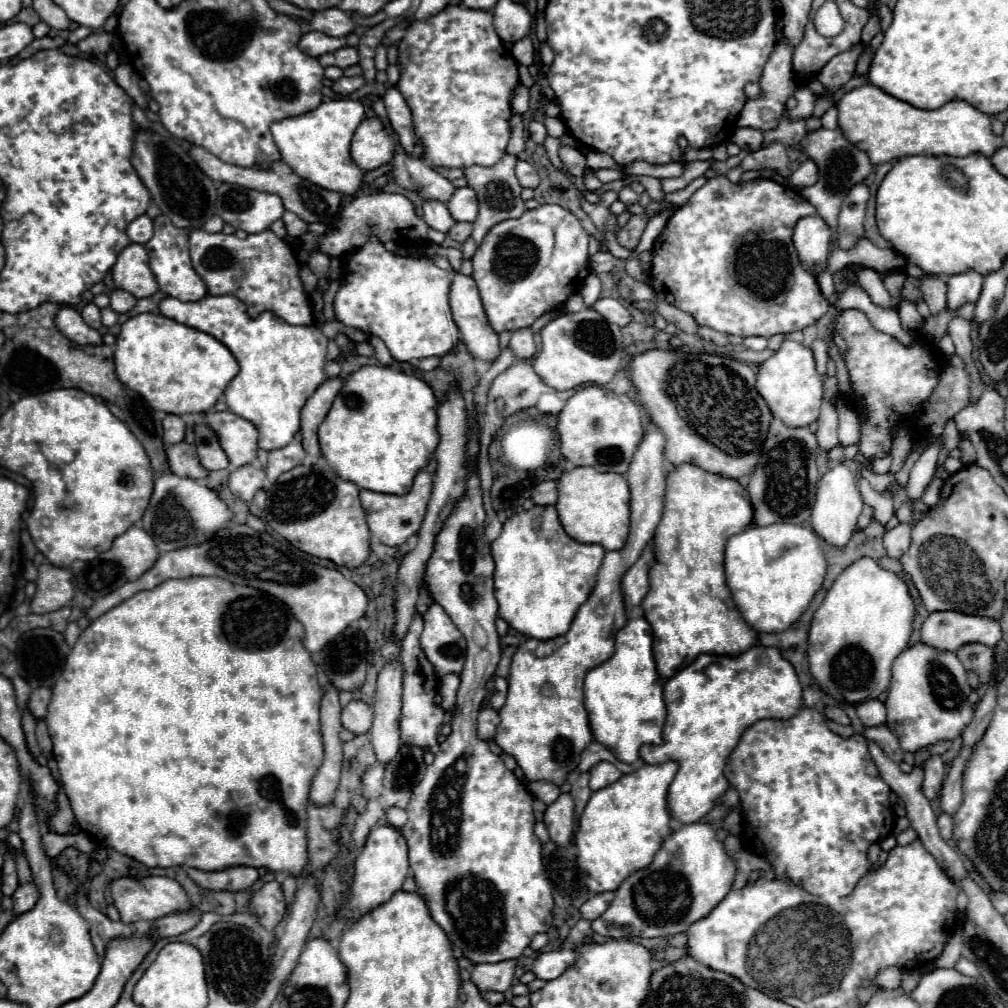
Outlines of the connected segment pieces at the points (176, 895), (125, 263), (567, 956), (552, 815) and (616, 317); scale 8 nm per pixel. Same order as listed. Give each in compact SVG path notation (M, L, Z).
M122 877L122 879L112 881L110 889L112 889L114 907L118 909L122 923L136 923L140 919L156 921L156 919L160 919L164 915L188 911L188 909L194 907L190 897L182 889L182 885L178 881L174 881L174 879L168 879L168 877L146 877L146 879Z
M130 243L112 267L112 279L118 289L132 293L136 299L150 297L158 291L156 277L148 265L148 253L144 245Z
M560 949L560 951L548 951L548 953L540 953L534 963L532 963L532 973L538 977L538 979L556 979L560 977L566 967L570 963L574 963L576 959L576 953L574 951L568 951L568 949Z
M560 793L560 797L546 807L544 825L556 845L570 843L574 833L574 801L568 793Z
M610 297L598 299L598 301L594 301L592 309L596 309L608 323L616 323L620 327L628 325L632 321L632 315L630 315L628 307L618 299L610 299Z

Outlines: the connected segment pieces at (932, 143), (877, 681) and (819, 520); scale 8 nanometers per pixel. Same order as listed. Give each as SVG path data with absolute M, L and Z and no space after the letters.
M868 83L844 93L836 107L840 129L858 149L868 153L874 165L908 155L966 157L970 153L982 153L984 157L992 157L1002 145L1002 137L992 133L990 117L966 101L950 101L940 109L926 111L916 109Z
M872 557L850 563L816 609L808 635L808 663L824 693L838 703L860 703L886 691L894 659L908 647L914 601L902 577L886 571Z
M838 463L838 467L832 467L826 471L826 475L820 479L818 483L818 491L816 491L816 501L812 507L812 529L828 543L834 547L844 547L848 543L848 539L854 533L856 521L862 513L864 501L862 495L858 491L858 483L856 483L856 473L846 465L846 463Z

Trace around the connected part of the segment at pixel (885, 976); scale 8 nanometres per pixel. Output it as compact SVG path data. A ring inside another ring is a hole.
M888 967L888 969L882 969L872 981L868 981L870 985L880 985L880 987L894 987L898 985L902 979L902 969L898 967Z

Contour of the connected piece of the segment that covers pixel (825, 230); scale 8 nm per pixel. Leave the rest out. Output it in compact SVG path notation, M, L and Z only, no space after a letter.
M820 215L802 217L796 223L792 237L800 261L808 265L814 273L820 273L826 267L830 239L832 239L832 231Z

